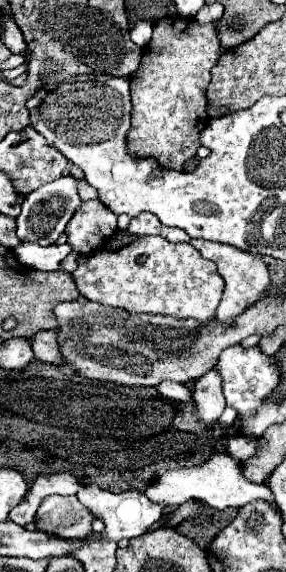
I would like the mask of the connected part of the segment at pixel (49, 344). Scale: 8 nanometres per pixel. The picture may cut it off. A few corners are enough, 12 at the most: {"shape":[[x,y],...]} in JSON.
{"shape":[[37,333],[31,339],[39,361],[63,363],[55,333]]}

